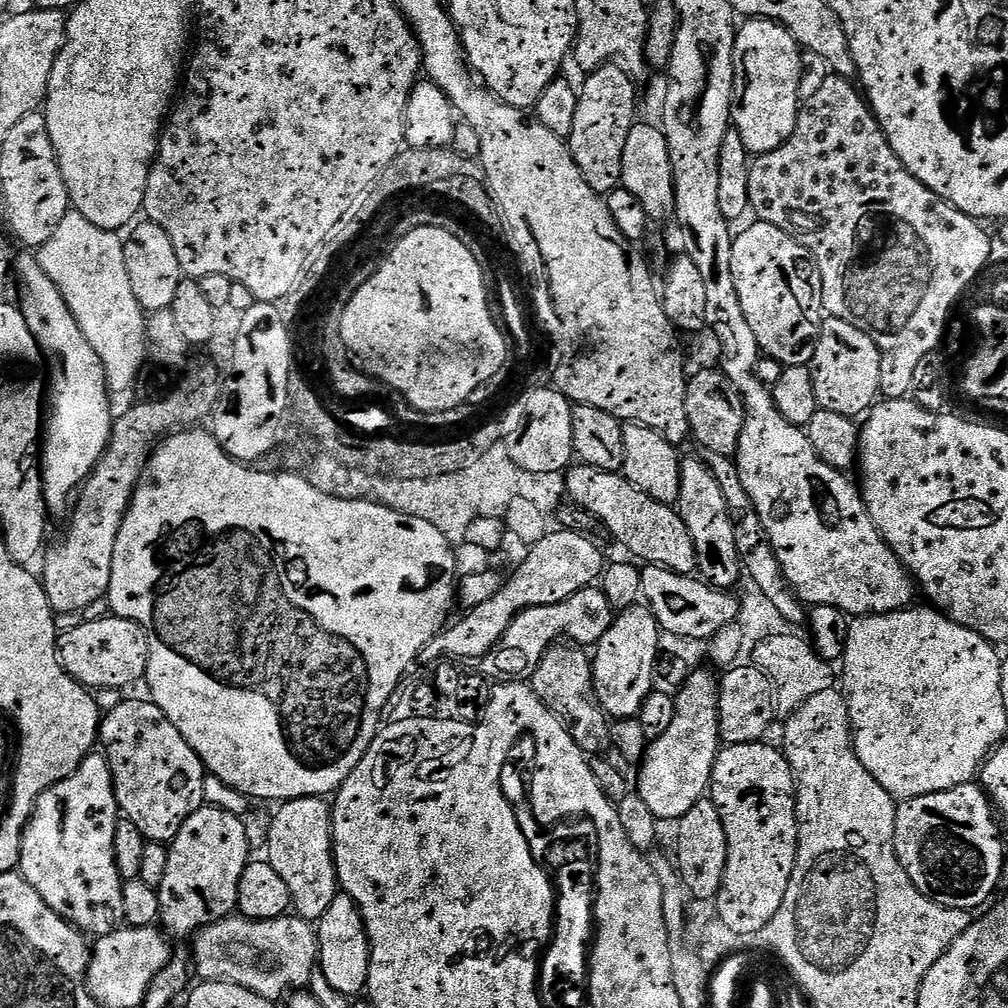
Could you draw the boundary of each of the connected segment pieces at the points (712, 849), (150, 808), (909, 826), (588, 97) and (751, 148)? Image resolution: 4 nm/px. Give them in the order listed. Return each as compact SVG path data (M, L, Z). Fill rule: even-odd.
M711 798L694 802L690 810L678 822L680 828L676 832L676 856L674 863L680 870L684 888L693 901L715 901L718 890L722 886L722 874L726 874L726 830L722 826L722 814L718 814L718 806Z
M124 698L114 710L103 713L98 740L104 743L102 752L108 758L116 791L116 805L123 819L134 822L145 841L171 842L178 830L182 830L182 822L186 822L186 818L190 818L190 814L194 814L205 803L203 784L206 769L196 751L188 745L186 738L182 738L174 722L170 722L164 711L148 698Z
M973 782L903 801L896 810L894 842L906 874L922 894L947 908L980 910L993 899L992 891L1004 876L1006 857L1000 831L991 800Z
M619 63L603 64L583 77L584 85L579 85L577 114L574 126L566 143L572 152L582 178L590 190L607 194L621 187L622 156L626 138L630 135L632 125L637 123L636 84Z
M748 18L739 25L734 46L731 127L741 135L750 154L774 150L794 134L802 103L800 55L800 45L777 21Z

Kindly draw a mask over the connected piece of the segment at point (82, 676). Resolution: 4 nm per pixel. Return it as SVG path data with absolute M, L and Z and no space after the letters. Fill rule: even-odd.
M115 614L88 620L59 635L57 652L64 671L91 690L119 689L140 681L147 675L149 664L149 640L138 622Z

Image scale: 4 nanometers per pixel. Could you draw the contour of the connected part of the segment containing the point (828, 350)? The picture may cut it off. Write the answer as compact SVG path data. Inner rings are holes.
M828 316L821 323L810 371L816 402L823 411L860 418L880 396L882 366L878 346L865 332L850 326L850 322L845 320Z

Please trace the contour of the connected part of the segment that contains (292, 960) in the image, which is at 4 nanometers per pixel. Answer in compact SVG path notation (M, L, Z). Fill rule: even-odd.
M233 914L200 929L192 942L191 959L201 981L237 984L267 1000L280 1002L293 992L307 989L313 983L312 975L315 977L318 972L320 943L316 928L295 914L273 920L247 920Z

